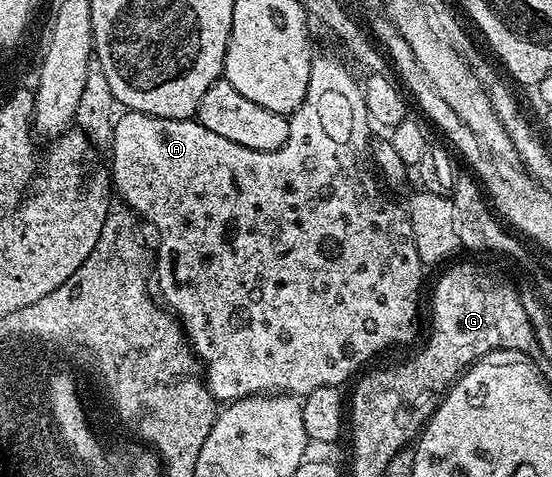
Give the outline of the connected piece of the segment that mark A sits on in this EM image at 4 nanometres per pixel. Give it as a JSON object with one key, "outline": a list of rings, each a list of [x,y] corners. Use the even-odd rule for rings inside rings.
{"outline":[[[323,54],[312,57],[311,75],[309,76],[309,88],[307,95],[302,104],[295,109],[295,113],[290,115],[291,127],[289,128],[289,140],[285,144],[273,152],[257,152],[253,148],[245,148],[241,144],[233,144],[233,140],[225,140],[225,136],[217,136],[217,132],[209,132],[209,128],[205,128],[198,120],[169,120],[168,118],[154,118],[148,114],[137,114],[134,112],[124,113],[124,118],[115,126],[115,135],[111,138],[111,166],[109,165],[109,174],[113,179],[113,186],[120,190],[127,197],[126,205],[144,223],[152,222],[159,236],[159,246],[157,248],[157,280],[155,276],[155,288],[158,297],[162,303],[178,318],[183,332],[196,356],[196,359],[205,366],[203,376],[205,385],[211,391],[214,399],[220,403],[228,404],[236,399],[248,398],[251,395],[262,395],[264,392],[290,392],[295,396],[305,396],[309,391],[317,389],[319,386],[341,386],[344,381],[349,379],[358,366],[363,366],[370,360],[374,354],[379,354],[382,350],[387,350],[390,346],[399,346],[402,342],[407,342],[415,334],[415,317],[419,314],[419,289],[423,286],[423,273],[425,267],[423,261],[417,256],[417,248],[413,244],[413,228],[411,220],[406,209],[403,210],[391,198],[386,198],[379,191],[381,187],[380,179],[377,177],[376,171],[369,168],[369,158],[363,155],[363,150],[359,146],[355,146],[355,141],[363,134],[363,126],[359,123],[360,111],[357,109],[357,102],[351,99],[351,93],[355,90],[355,82],[347,75],[347,70],[335,58]]]}

